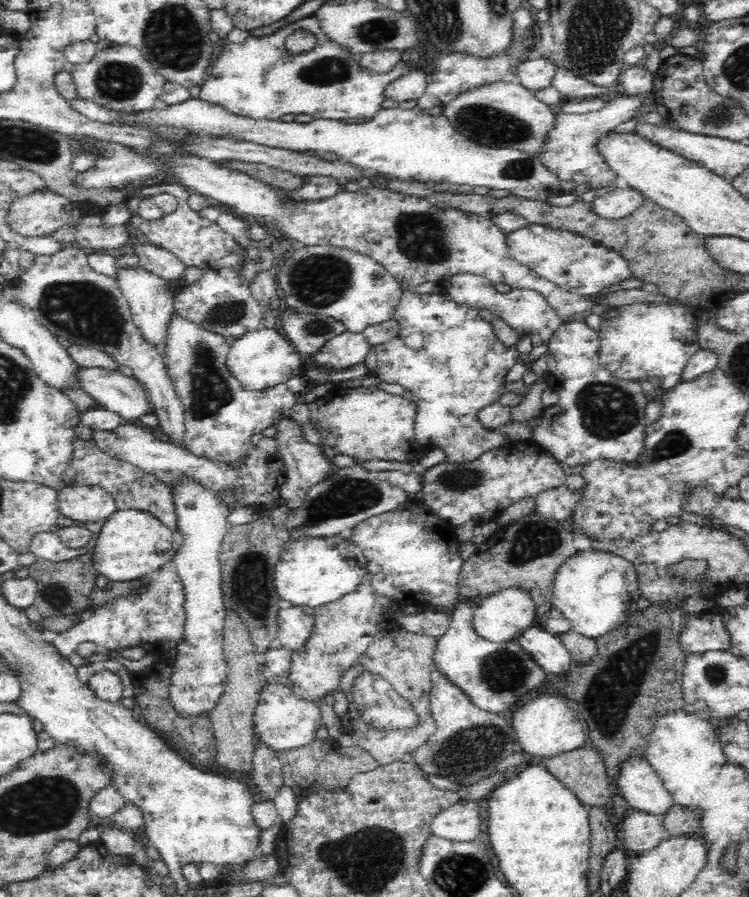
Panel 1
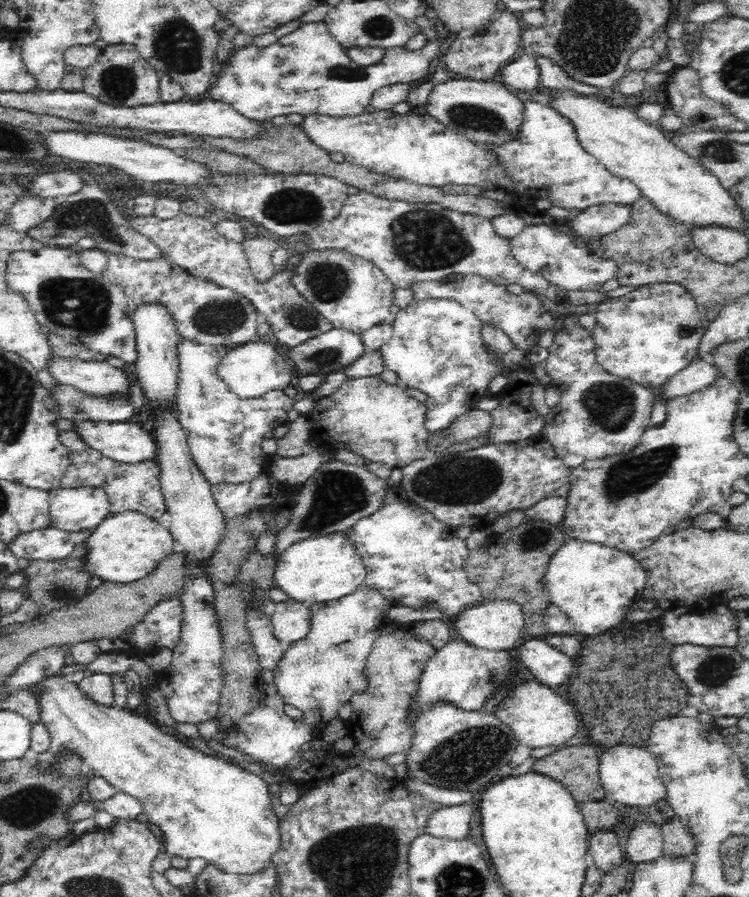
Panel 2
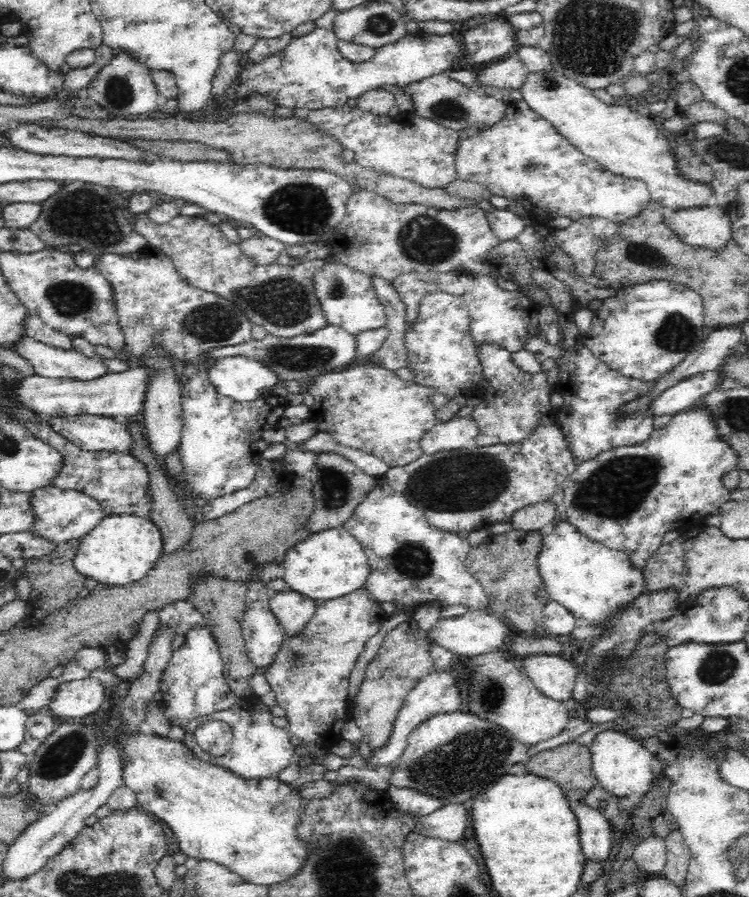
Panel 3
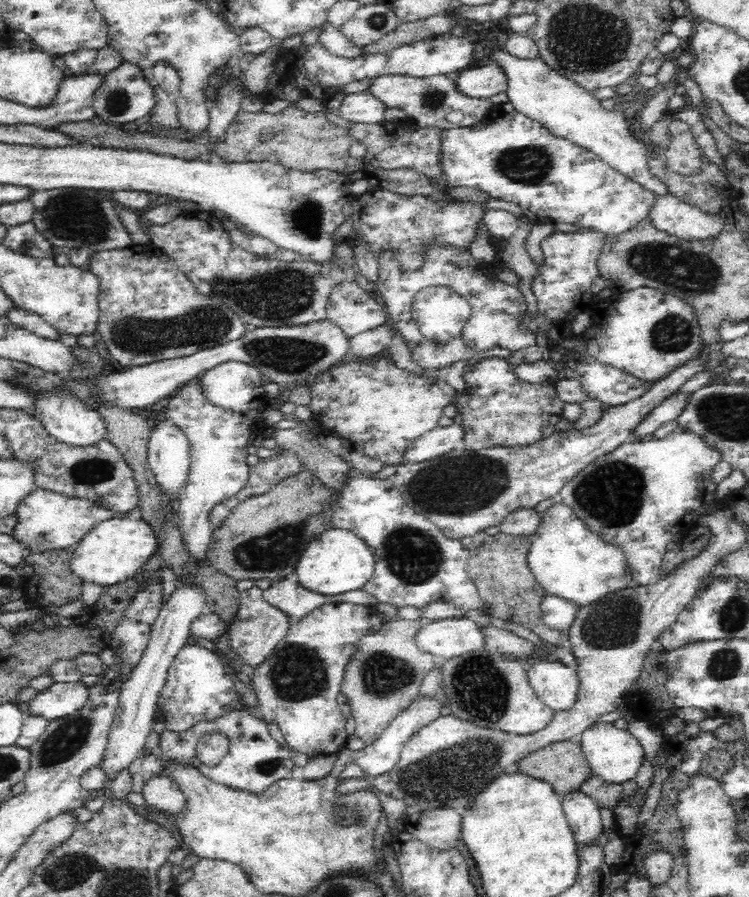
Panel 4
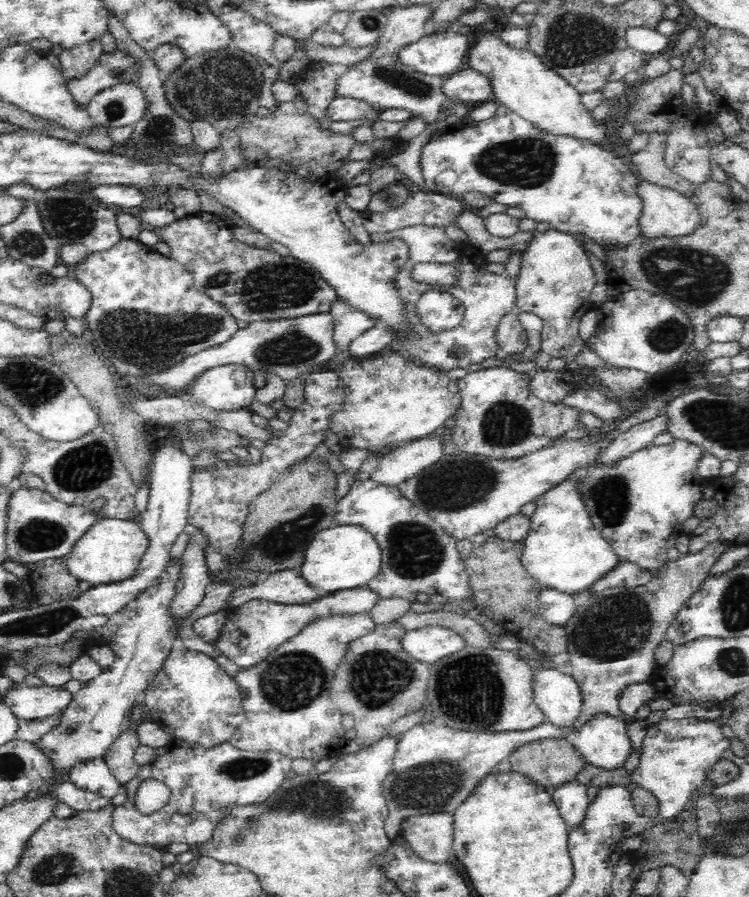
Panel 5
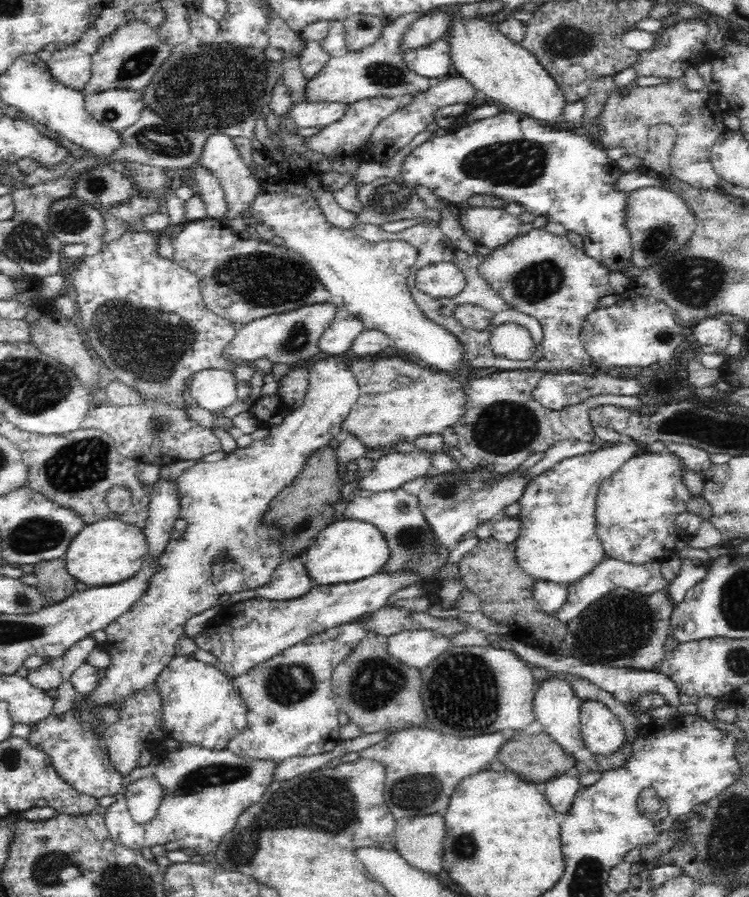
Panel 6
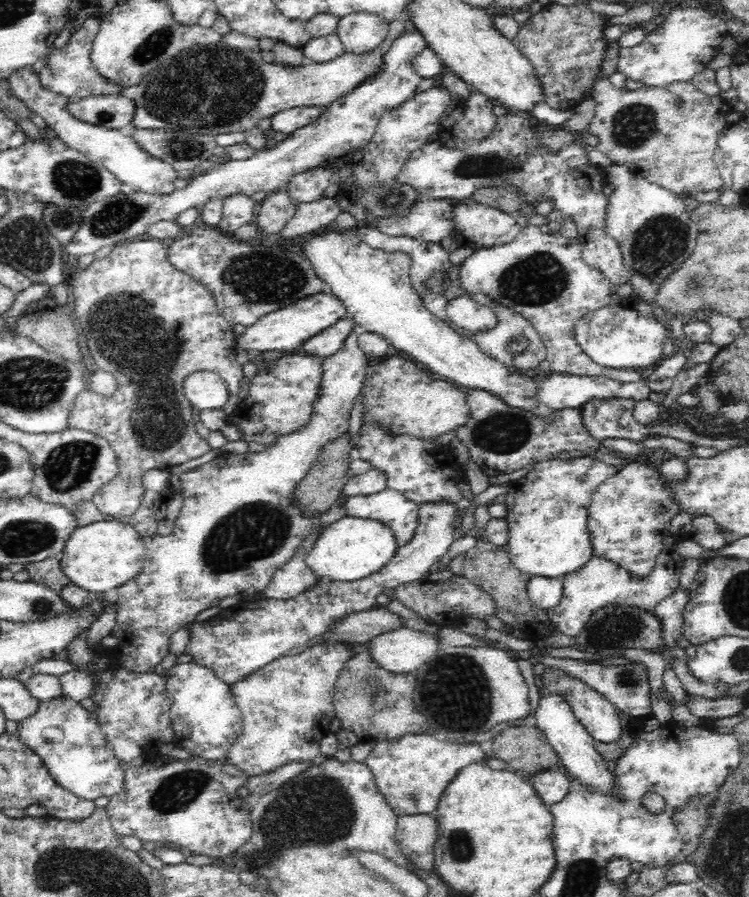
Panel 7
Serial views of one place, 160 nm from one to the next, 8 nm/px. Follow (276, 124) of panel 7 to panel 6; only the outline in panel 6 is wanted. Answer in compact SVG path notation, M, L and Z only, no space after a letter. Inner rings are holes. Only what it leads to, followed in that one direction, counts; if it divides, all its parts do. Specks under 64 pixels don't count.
M307 101L294 108L290 107L288 115L302 128L322 129L344 118L350 108L351 104L345 102Z

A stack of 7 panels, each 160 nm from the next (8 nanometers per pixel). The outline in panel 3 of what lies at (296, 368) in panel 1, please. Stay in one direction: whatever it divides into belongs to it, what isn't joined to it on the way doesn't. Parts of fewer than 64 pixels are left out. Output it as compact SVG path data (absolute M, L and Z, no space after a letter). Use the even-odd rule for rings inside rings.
M233 355L215 361L208 379L223 398L242 402L268 396L280 381L266 363L247 355Z

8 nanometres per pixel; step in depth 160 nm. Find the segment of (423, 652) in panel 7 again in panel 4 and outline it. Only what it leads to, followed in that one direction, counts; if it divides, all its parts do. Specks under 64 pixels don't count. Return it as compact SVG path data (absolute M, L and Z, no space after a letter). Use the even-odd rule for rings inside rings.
M460 616L423 623L423 627L416 634L416 643L428 653L452 659L484 650L486 638L482 625Z

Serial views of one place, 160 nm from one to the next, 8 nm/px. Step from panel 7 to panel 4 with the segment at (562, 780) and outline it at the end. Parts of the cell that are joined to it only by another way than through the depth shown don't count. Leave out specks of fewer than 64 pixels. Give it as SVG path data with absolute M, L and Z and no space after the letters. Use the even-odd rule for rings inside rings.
M582 792L566 794L562 800L563 812L566 812L576 843L584 847L595 846L606 830L600 818L599 805Z

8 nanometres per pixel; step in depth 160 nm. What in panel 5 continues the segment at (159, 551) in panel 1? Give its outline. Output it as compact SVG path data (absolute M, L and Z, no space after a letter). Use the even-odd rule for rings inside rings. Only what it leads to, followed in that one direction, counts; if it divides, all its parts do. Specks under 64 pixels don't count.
M104 517L87 530L67 554L68 571L80 581L90 582L92 586L124 581L134 575L148 546L149 540L140 521Z

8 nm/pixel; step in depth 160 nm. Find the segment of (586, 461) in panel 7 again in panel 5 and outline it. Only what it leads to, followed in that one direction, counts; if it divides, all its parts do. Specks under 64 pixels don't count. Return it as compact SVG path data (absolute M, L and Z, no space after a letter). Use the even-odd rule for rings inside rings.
M660 413L656 418L632 426L630 430L618 434L592 465L613 463L628 456L632 451L652 445L658 434L669 428L669 421L668 415ZM582 476L568 478L561 482L556 488L543 494L535 501L536 510L530 516L530 530L524 538L524 550L521 554L521 561L524 569L536 579L542 588L556 589L564 594L577 595L587 592L595 586L596 582L605 578L608 572L616 569L621 562L612 549L611 542L608 542L594 527L588 511L579 498L577 484Z

